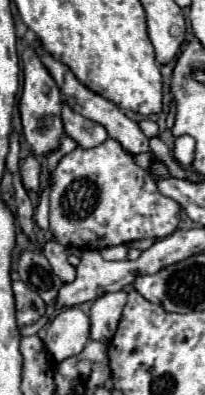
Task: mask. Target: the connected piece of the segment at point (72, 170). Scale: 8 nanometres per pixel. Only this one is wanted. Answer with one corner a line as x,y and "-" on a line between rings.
107,139
99,147
93,149
73,149
71,153
63,155
57,167
51,173
51,189
49,189
49,209
51,209
51,227
55,241
63,247
77,247
77,249
97,249
103,251
111,245
131,243
137,239
163,239
177,229
179,223
179,203
165,197
151,175
139,167
115,139

